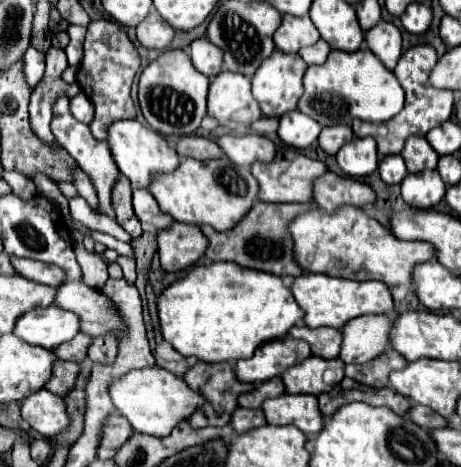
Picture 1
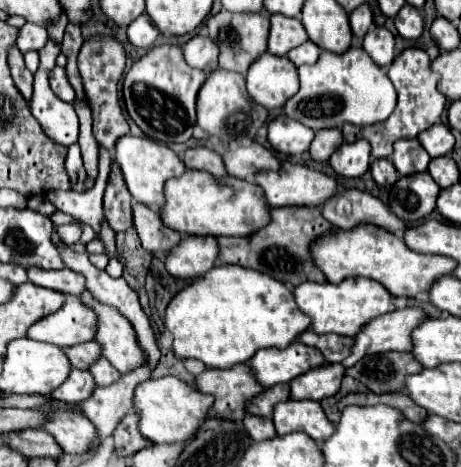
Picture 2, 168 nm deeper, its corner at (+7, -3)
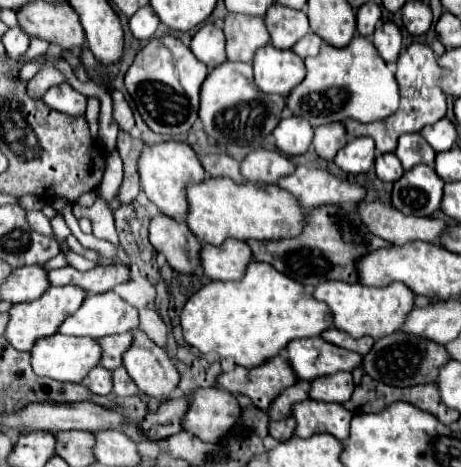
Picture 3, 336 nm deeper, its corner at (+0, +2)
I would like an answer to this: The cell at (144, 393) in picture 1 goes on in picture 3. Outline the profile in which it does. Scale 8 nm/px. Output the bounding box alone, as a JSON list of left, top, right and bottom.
[183,388,239,442]

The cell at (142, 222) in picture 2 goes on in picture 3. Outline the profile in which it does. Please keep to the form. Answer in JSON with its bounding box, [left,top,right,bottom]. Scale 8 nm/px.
[149,214,201,274]

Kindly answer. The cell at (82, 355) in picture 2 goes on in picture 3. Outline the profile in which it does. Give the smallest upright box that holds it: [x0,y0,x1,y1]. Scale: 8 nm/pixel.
[99,332,131,370]

